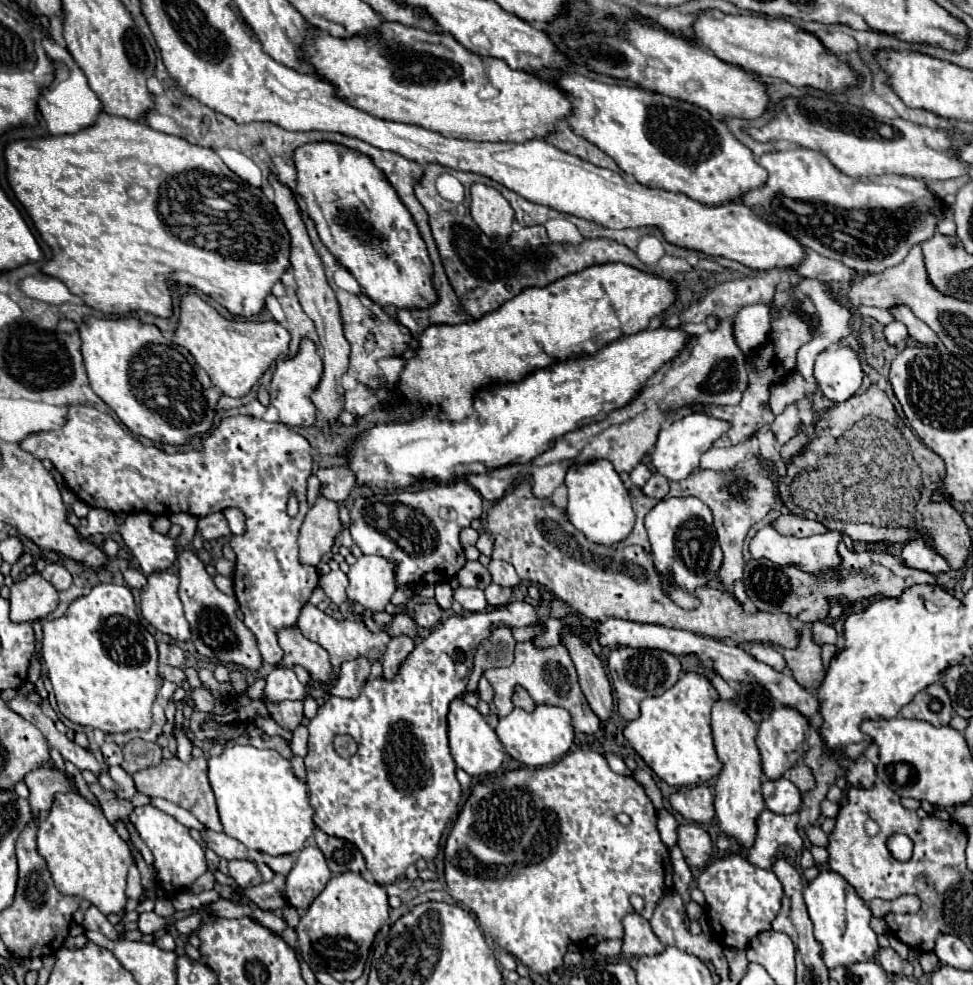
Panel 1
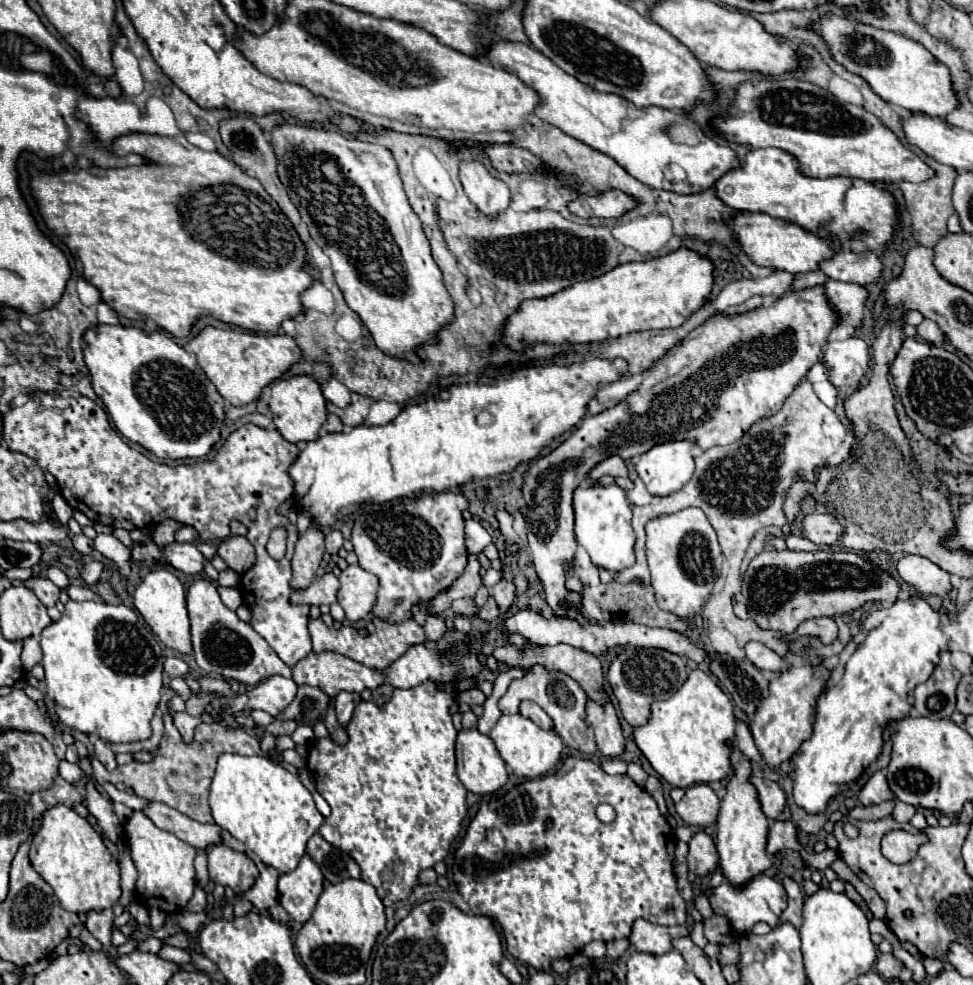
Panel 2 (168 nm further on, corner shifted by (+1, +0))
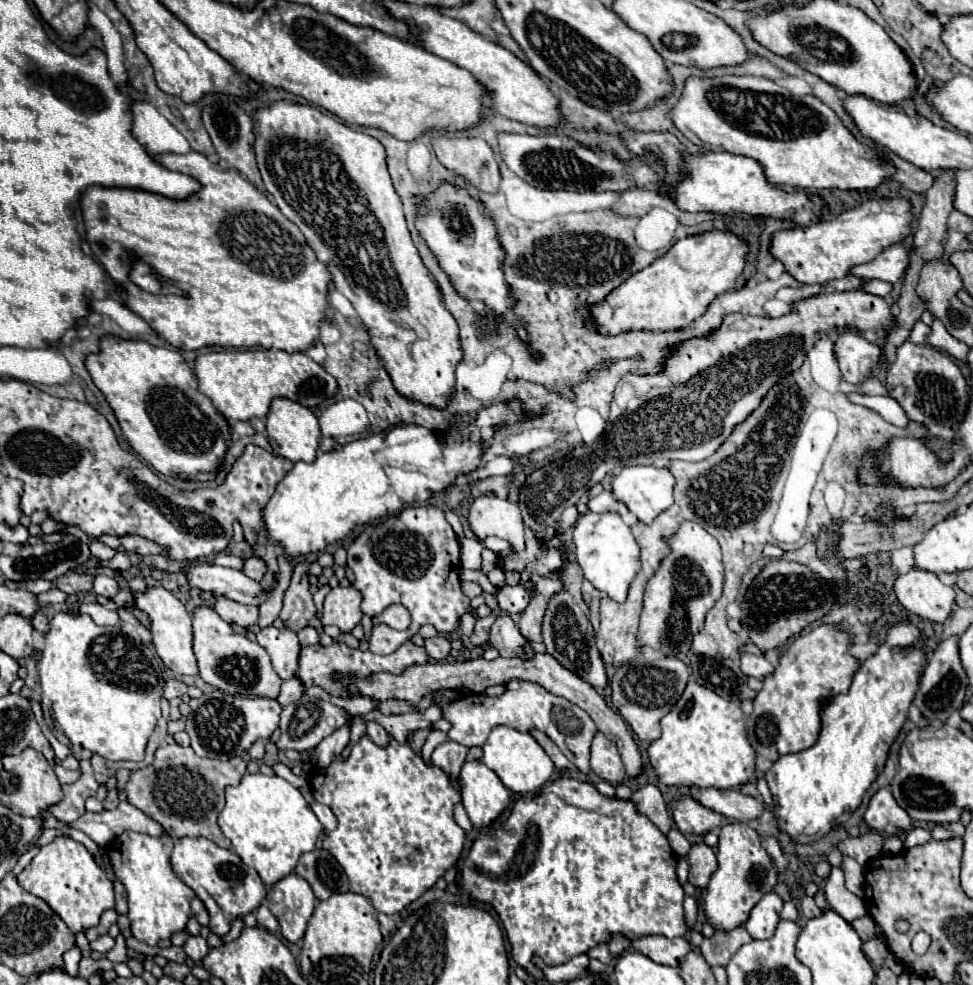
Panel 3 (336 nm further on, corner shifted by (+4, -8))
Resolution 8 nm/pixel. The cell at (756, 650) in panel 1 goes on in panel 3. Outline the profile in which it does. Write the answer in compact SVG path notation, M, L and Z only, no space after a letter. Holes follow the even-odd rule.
M743 654L741 656L741 670L747 676L753 676L757 680L763 680L767 674L773 672L773 666L763 658L755 654Z

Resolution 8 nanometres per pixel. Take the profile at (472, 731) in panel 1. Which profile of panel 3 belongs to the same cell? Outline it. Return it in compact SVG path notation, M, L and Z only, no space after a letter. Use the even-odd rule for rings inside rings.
M481 760L461 768L461 802L475 828L495 822L509 806L509 790Z

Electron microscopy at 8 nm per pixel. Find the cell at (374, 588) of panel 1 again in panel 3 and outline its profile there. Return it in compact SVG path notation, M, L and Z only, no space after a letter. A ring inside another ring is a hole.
M337 586L325 596L321 624L333 624L341 632L351 632L361 622L361 594L353 586Z

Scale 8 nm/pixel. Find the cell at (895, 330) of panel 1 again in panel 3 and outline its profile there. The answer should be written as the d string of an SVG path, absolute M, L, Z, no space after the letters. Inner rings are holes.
M919 320L919 322L915 322L909 340L915 344L927 344L927 334L931 334L931 328Z

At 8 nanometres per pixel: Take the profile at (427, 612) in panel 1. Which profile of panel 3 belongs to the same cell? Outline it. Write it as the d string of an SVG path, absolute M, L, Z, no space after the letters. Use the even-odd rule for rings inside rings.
M437 636L437 638L425 640L425 650L427 650L427 654L429 654L433 660L441 662L441 660L445 660L445 658L449 656L451 644L449 644L449 640L447 640L445 636Z

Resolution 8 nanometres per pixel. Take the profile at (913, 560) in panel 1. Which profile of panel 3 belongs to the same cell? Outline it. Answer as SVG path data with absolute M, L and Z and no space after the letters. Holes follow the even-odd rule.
M911 568L895 580L897 600L913 614L943 624L953 612L955 590L945 586L933 572Z

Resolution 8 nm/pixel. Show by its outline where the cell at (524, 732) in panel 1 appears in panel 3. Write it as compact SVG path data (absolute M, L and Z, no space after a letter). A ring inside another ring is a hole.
M497 726L495 730L491 730L487 742L483 744L481 762L499 776L499 780L503 782L507 790L515 794L527 794L527 792L541 790L553 774L553 762L543 752L543 748L535 742L535 738L531 734L523 734L509 726Z

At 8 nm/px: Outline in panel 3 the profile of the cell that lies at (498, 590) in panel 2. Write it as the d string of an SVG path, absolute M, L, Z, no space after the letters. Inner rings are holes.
M507 614L497 616L495 624L491 626L489 644L503 658L525 658L527 660L527 658L533 658L533 654L535 654L529 640L525 640L521 636L519 628L515 626L515 622Z

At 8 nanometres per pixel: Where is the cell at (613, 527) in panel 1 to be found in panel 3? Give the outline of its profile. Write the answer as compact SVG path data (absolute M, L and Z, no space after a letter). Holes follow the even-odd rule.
M587 512L579 516L573 528L573 540L577 546L577 562L583 570L583 576L599 590L605 592L615 602L625 602L631 582L635 580L637 572L641 570L639 558L639 544L635 542L631 528L621 520L619 514L593 514Z

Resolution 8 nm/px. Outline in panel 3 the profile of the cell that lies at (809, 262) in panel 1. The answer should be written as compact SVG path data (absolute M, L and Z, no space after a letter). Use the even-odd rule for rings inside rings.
M903 244L891 246L885 252L881 252L873 262L855 266L851 270L851 274L859 276L859 278L865 278L865 280L877 278L877 280L885 280L885 282L895 284L903 276L903 272L909 268L911 250L913 250L911 246L907 248Z

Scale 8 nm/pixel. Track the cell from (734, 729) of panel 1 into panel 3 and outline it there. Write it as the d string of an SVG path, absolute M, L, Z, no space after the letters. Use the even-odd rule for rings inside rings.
M743 822L727 824L721 828L717 860L719 870L711 876L707 886L705 916L715 932L731 932L733 928L743 926L743 922L747 922L747 914L753 910L759 898L773 890L777 884L777 874L757 832Z

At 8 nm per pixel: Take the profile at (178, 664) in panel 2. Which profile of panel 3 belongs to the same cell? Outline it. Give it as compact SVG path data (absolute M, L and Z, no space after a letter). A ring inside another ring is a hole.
M169 680L169 682L165 684L163 696L165 696L167 700L173 700L173 698L183 696L183 694L187 694L187 686L185 686L183 682L179 682L179 680Z

